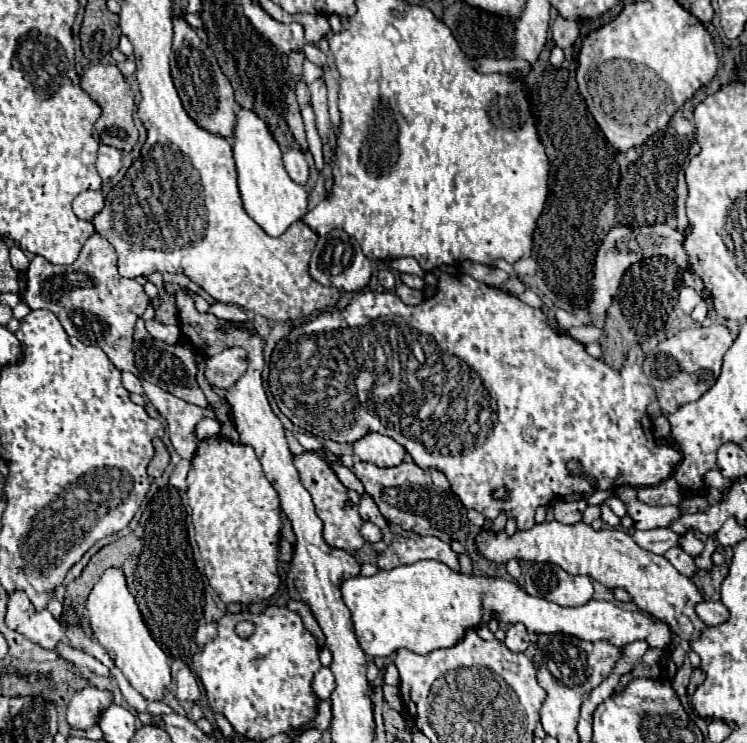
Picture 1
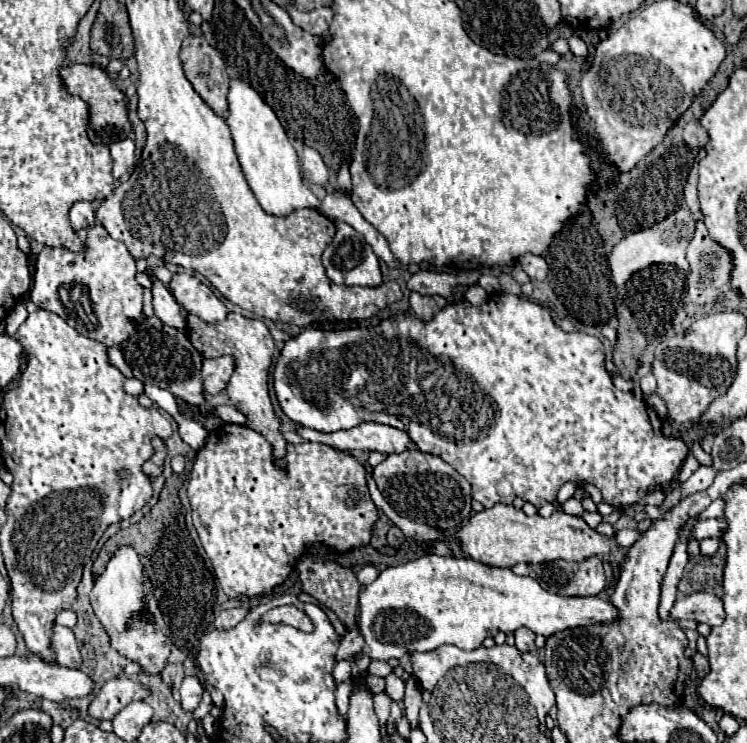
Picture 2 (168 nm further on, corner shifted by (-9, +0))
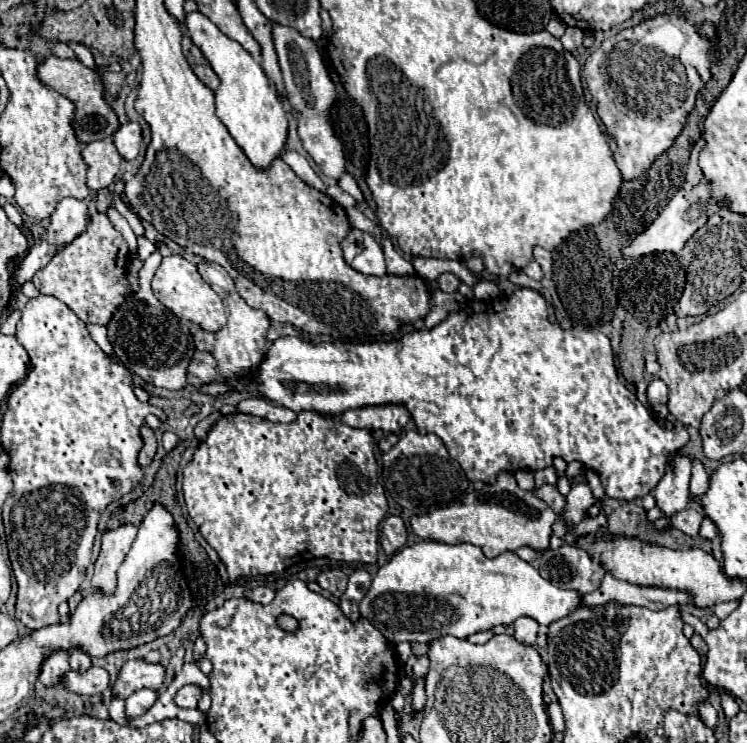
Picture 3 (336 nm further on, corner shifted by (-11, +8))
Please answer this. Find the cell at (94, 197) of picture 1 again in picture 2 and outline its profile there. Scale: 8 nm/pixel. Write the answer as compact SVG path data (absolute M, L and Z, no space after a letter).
M79 201L79 203L71 205L69 223L71 223L73 231L87 229L93 221L95 221L95 211L93 211L93 205L89 201Z

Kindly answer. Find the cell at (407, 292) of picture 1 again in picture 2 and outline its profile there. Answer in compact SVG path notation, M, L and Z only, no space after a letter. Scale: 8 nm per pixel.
M411 293L409 301L411 301L413 313L415 313L423 323L431 321L431 319L447 305L447 299L445 299L445 297L439 297L439 295L425 297L425 295L419 295L419 293Z

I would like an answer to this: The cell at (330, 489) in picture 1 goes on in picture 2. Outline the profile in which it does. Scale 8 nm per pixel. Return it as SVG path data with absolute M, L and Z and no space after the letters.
M225 423L213 431L205 447L197 453L189 475L187 499L203 549L229 597L255 597L281 585L303 553L309 553L315 543L335 549L337 553L347 553L371 541L379 511L369 495L365 465L355 455L311 441L297 445L289 443L285 463L285 467L277 467L273 447L261 433L233 423Z

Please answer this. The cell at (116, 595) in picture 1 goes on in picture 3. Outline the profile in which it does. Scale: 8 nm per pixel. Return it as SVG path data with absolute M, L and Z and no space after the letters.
M121 525L115 531L103 533L103 545L91 581L93 589L99 589L101 593L115 593L117 567L123 563L125 555L129 553L135 537L137 537L135 525Z

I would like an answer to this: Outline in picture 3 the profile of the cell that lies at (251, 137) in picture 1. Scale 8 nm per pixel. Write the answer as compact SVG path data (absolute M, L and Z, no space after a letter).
M187 13L185 29L221 79L221 85L215 91L217 117L223 121L247 159L261 171L269 169L273 161L281 159L279 153L287 145L287 117L277 97L277 89L269 83L261 65L237 41L223 35L217 25L211 23L203 13Z

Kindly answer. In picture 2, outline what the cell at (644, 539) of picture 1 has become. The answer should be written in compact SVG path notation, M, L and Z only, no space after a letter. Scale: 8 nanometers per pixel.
M703 519L695 525L693 529L693 537L697 537L699 541L705 537L721 537L721 533L725 531L725 521L723 519Z

